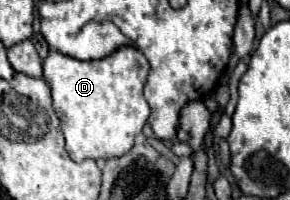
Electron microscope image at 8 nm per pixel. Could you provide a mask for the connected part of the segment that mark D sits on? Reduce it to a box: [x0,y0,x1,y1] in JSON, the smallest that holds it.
[43,47,151,161]

